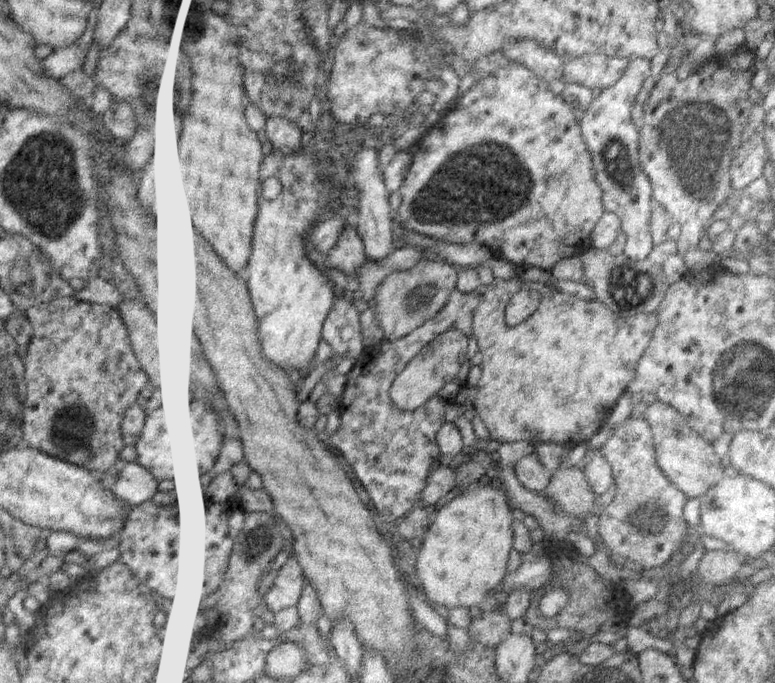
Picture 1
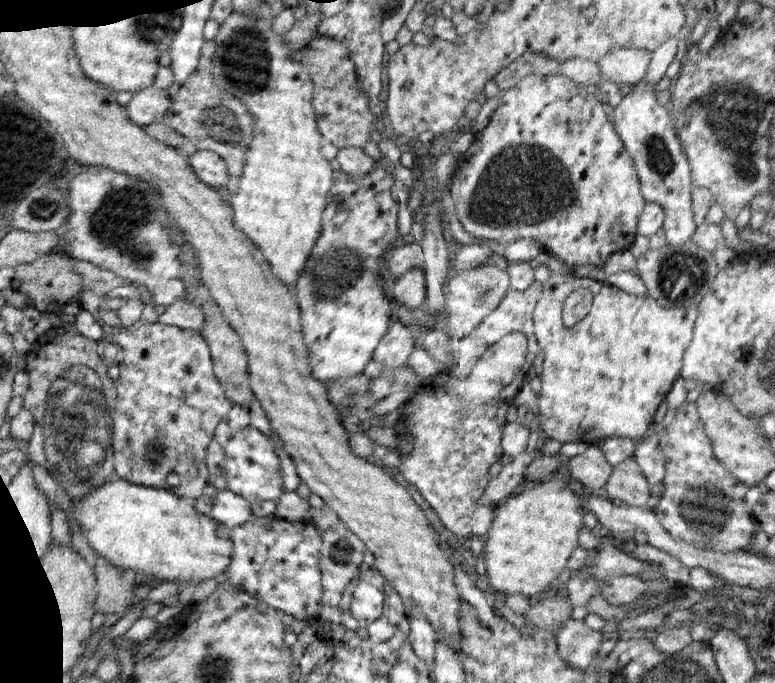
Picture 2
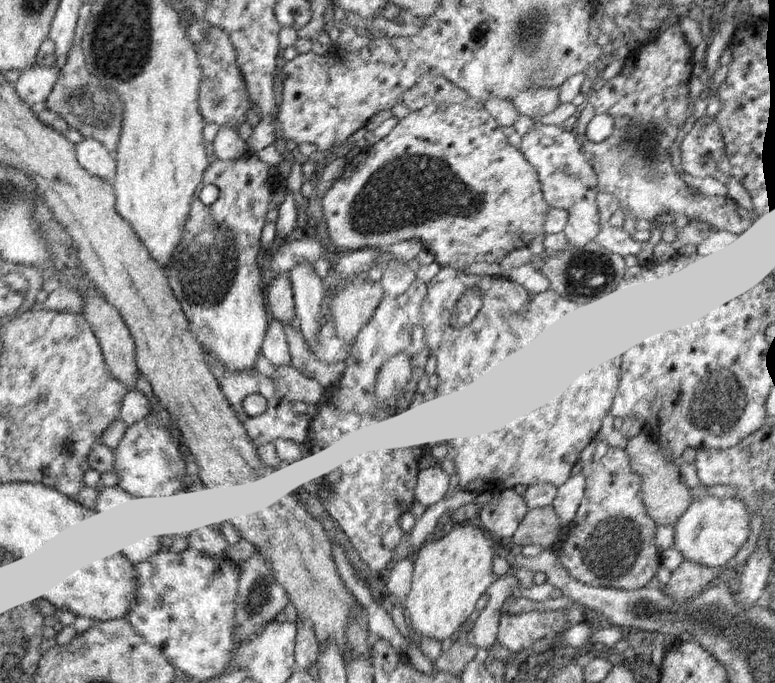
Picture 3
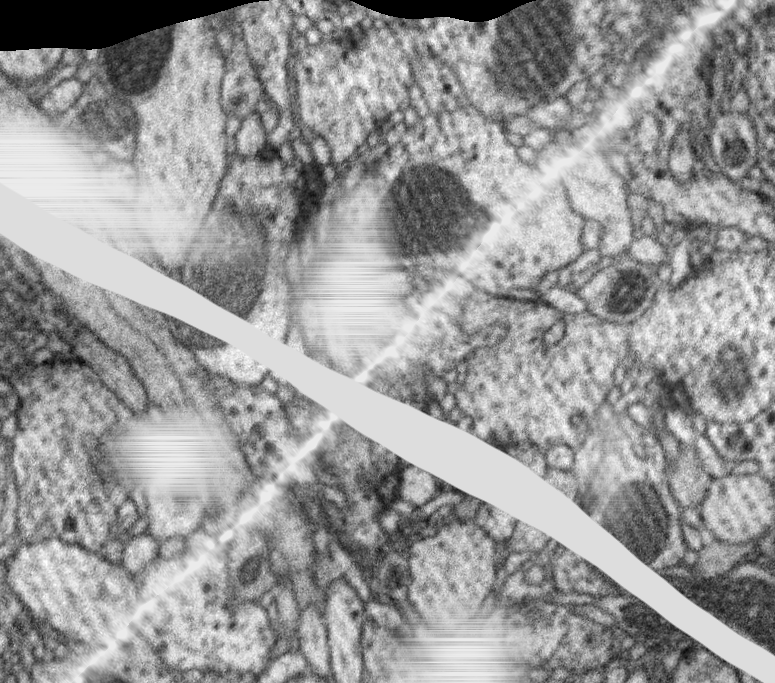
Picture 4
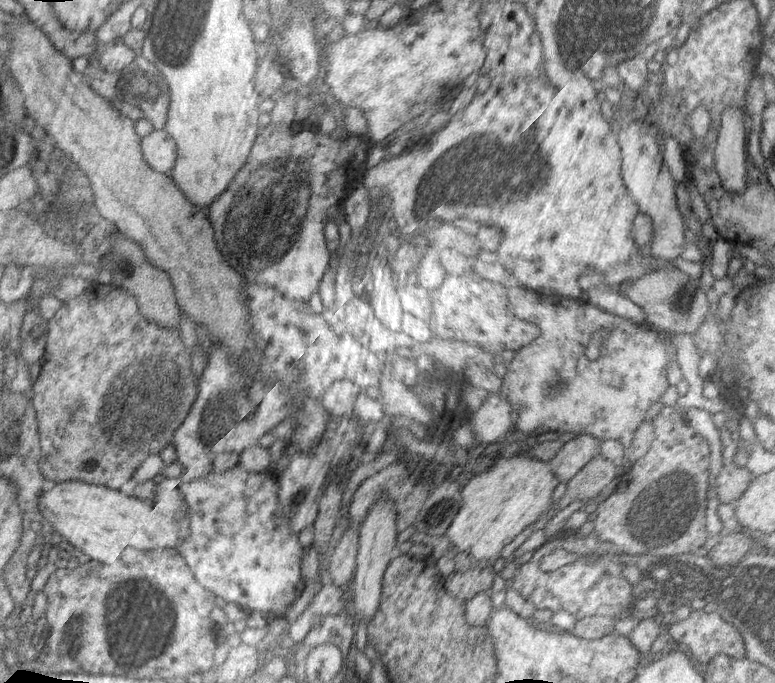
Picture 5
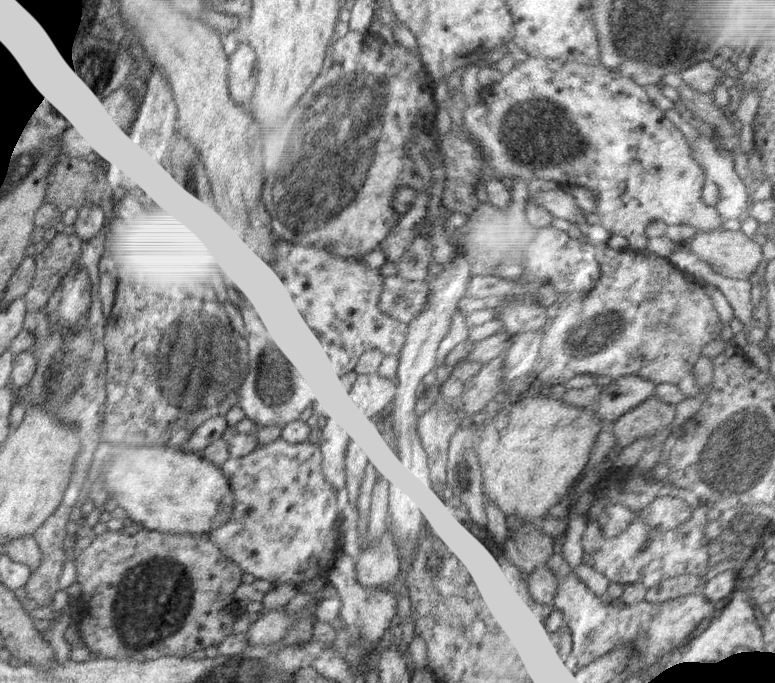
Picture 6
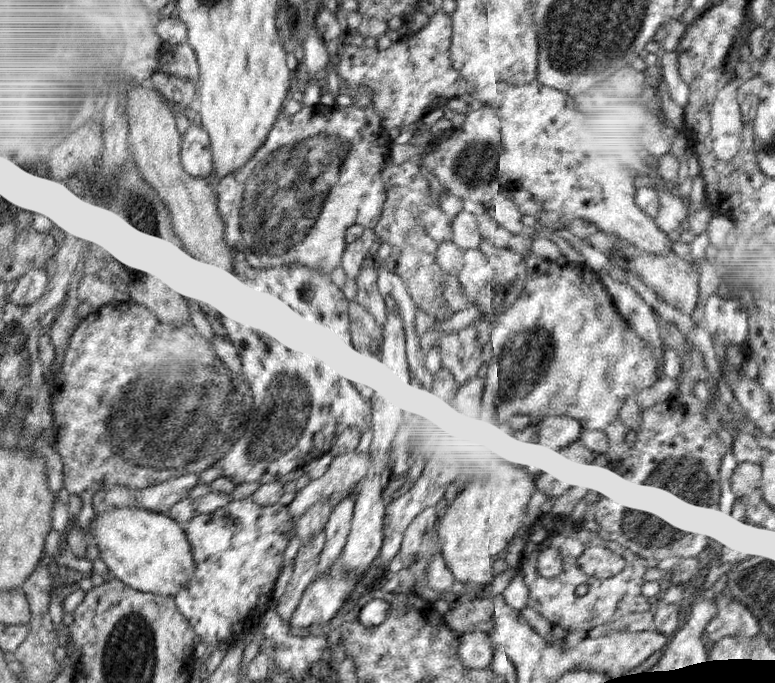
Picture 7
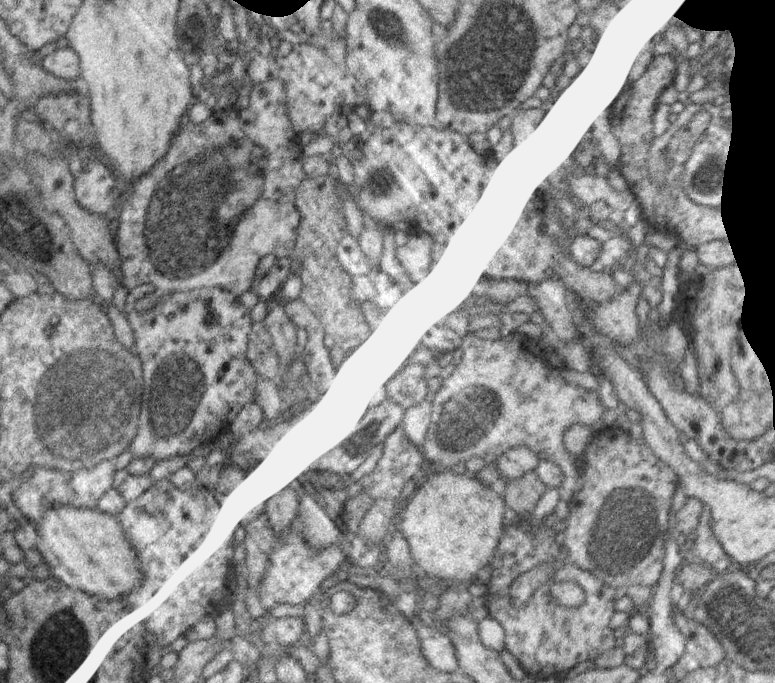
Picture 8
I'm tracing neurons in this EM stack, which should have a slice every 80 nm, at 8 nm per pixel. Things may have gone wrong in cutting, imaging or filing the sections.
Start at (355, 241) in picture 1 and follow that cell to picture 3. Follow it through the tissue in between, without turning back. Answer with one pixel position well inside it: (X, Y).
(280, 293)

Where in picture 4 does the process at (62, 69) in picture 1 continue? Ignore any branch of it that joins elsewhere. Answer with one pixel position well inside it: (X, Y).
(60, 98)

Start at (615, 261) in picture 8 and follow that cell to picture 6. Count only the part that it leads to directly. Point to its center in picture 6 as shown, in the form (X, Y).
(718, 164)

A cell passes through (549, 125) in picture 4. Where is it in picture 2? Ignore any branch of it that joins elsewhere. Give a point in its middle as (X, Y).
(623, 66)

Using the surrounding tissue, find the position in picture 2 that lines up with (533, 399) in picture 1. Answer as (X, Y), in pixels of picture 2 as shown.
(592, 396)

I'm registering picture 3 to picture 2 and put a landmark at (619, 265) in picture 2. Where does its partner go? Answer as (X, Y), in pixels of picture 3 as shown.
(513, 257)

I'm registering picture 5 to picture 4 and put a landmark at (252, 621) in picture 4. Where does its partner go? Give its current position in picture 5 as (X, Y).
(290, 560)

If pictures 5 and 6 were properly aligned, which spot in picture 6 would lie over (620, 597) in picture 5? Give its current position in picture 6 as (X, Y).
(694, 554)

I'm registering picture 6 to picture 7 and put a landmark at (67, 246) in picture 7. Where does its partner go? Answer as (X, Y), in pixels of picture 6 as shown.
(115, 177)

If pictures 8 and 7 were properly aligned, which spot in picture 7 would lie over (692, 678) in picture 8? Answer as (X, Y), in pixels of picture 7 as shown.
(726, 642)

